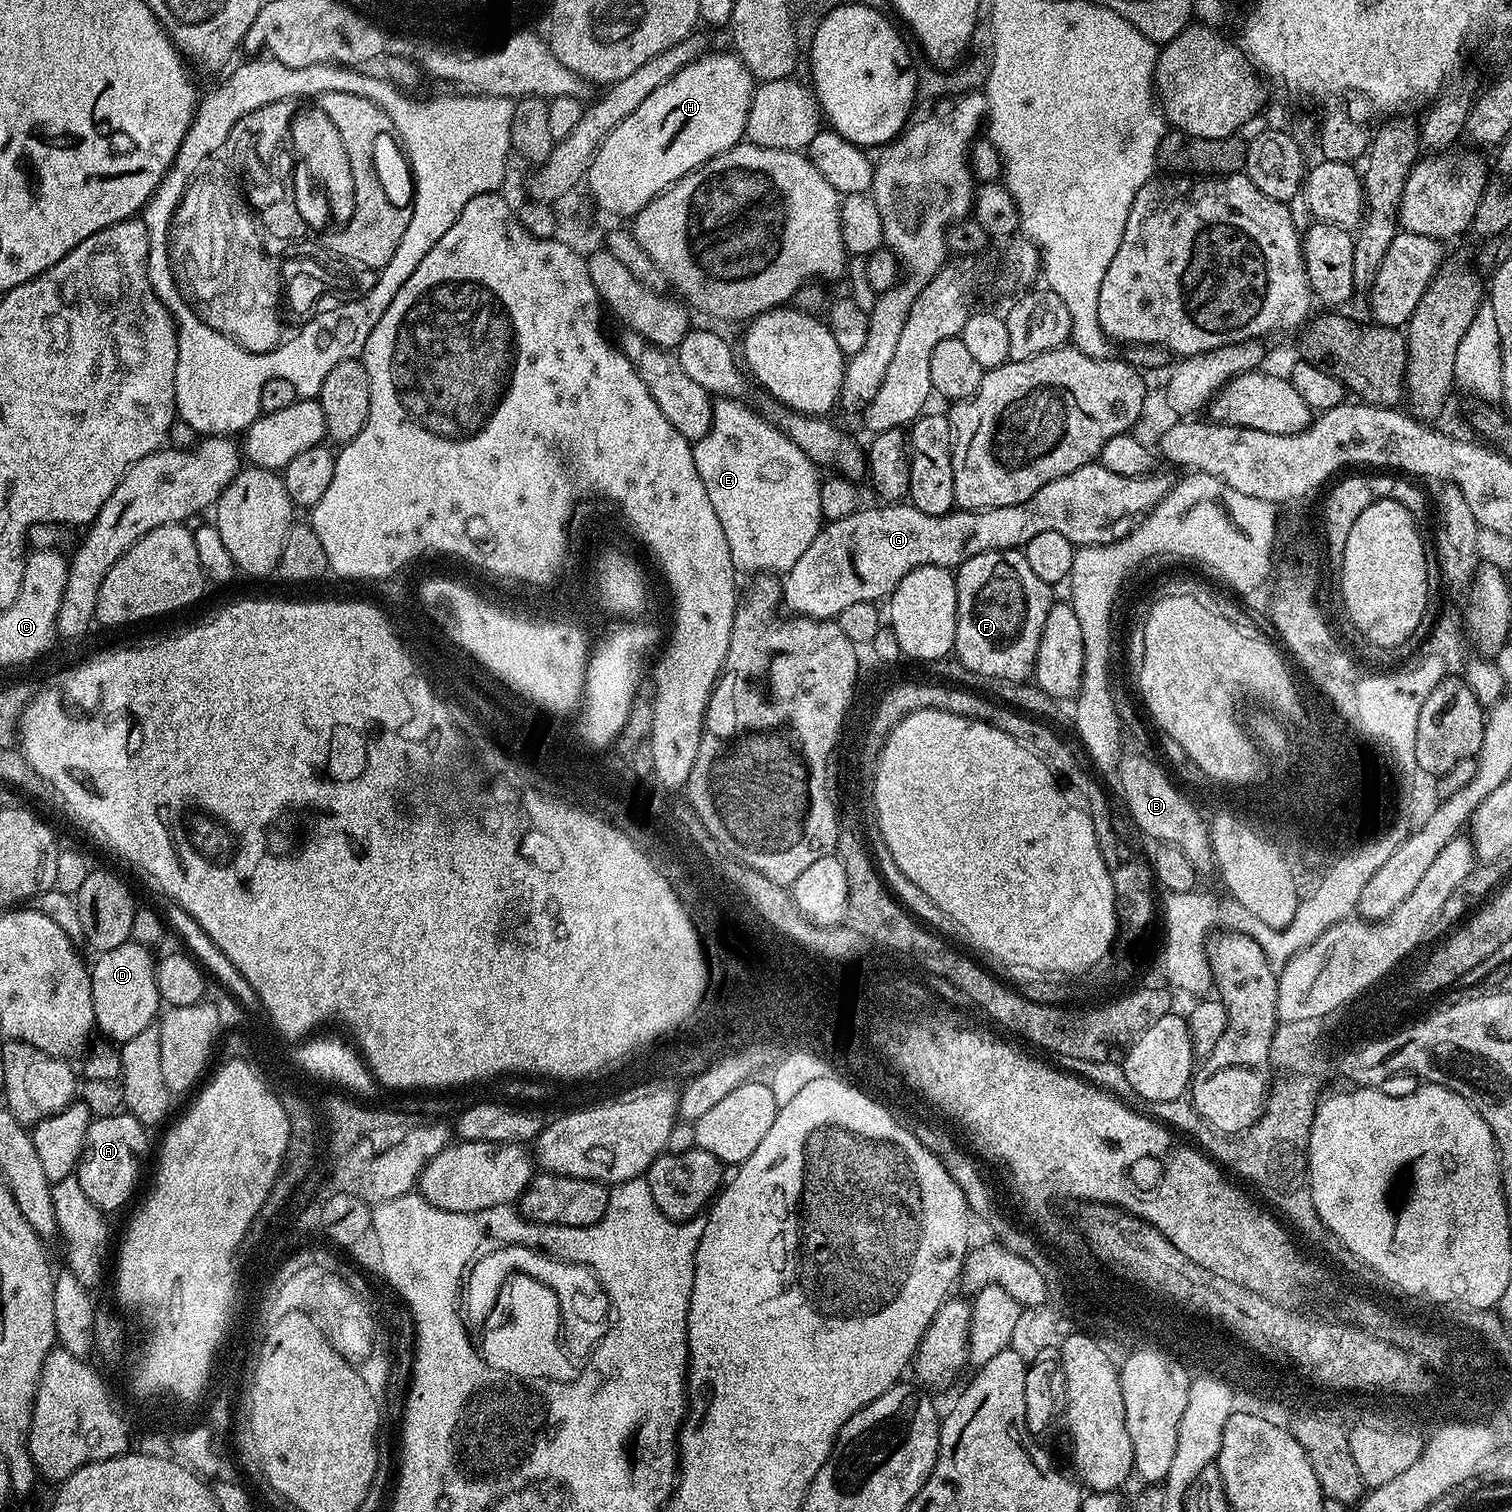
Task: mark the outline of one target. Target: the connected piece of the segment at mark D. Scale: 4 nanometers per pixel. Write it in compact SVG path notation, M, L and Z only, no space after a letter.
M129 942L99 953L95 957L96 965L91 965L96 1028L104 1031L109 1041L123 1042L134 1038L134 1034L142 1034L142 1030L153 1027L161 1011L162 1001L156 985L157 961L148 952L151 951L145 945Z

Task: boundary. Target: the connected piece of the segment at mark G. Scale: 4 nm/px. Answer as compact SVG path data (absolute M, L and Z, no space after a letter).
M1098 462L1078 466L1078 470L1070 470L1070 474L1062 474L1062 478L1054 478L1054 482L1046 482L1038 494L1026 498L1026 502L1014 506L998 506L979 510L953 510L944 516L927 516L922 514L911 502L888 502L884 508L861 507L846 518L829 520L821 527L819 534L810 542L806 554L790 566L790 570L782 576L782 604L789 613L798 616L810 616L814 620L830 620L839 617L846 606L854 602L883 601L891 597L892 591L910 574L910 570L918 570L922 566L938 566L955 570L970 558L987 552L1005 552L1008 548L1023 549L1030 538L1047 532L1062 534L1074 546L1089 548L1095 544L1104 544L1104 526L1114 518L1128 514L1139 514L1141 518L1148 515L1166 494L1172 491L1173 477L1166 473L1153 471L1147 476L1123 476L1114 474L1114 470L1106 470Z

